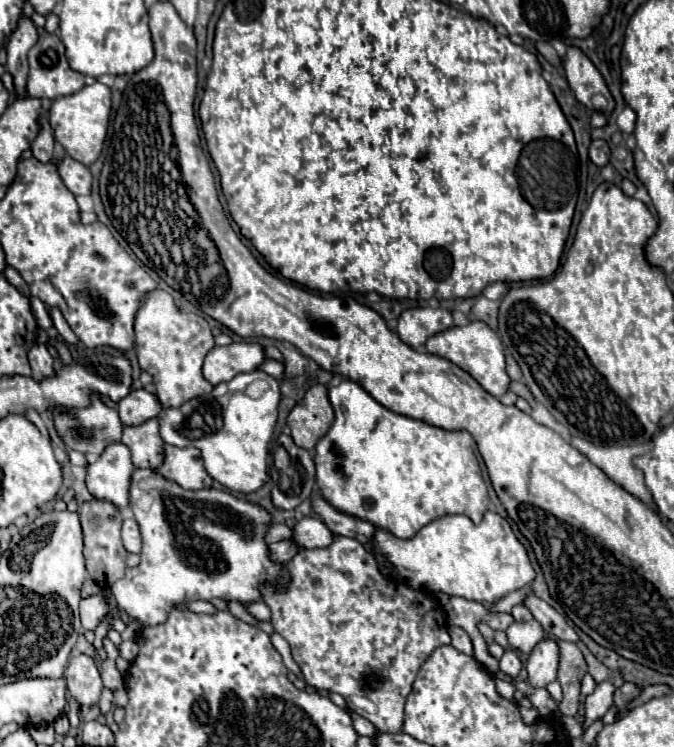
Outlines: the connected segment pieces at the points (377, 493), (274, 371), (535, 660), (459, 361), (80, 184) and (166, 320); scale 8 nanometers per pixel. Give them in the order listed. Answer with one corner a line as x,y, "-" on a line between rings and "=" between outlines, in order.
343,379
337,387
329,389
329,401
335,409
335,421
329,433
317,441
315,465
317,489
331,507
345,515
369,521
399,539
415,537
421,527
443,515
467,515
473,523
481,523
483,513
489,507
489,497
469,431
447,431
393,413
349,379
=
273,359
265,361
265,363
261,365
261,369
263,369
265,373
273,375
277,381
281,381
281,379
285,377
285,367
283,367
283,363
279,363
279,361
273,361
=
541,639
527,659
527,683
531,687
545,687
557,679
557,643
553,639
=
471,321
465,327
451,327
443,333
429,337
425,341
425,349
433,355
439,355
439,357
455,363
463,371
467,371
493,397
501,397
503,393
509,391
511,379
505,371
505,355
503,355
501,339
497,337
495,331
489,329
489,325
485,325
481,321
=
65,155
59,163
59,173
63,183
67,185
67,189
73,195
91,195
91,183
93,183
93,175
89,171
89,167
85,167
83,163
71,159
69,155
=
161,289
149,293
145,305
141,305
135,315
135,351
137,351
139,367
141,367
141,371
145,371
153,377
155,393
159,387
159,401
163,407
179,407
181,403
185,403
197,395
205,395
213,389
213,385
203,377
203,371
201,371
205,355
213,347
215,347
215,339
213,339
209,323
201,315
179,311
173,297

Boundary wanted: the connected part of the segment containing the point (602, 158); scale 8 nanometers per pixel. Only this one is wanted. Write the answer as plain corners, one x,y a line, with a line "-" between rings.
593,139
589,147
589,157
597,167
603,167
609,163
609,145
603,139

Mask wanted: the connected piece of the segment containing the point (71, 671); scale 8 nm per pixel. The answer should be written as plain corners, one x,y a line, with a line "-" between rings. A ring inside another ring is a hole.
83,653
75,655
69,661
69,667
65,671
65,679
67,679
69,695
81,707
93,707
99,703
103,683
101,683
99,669
91,657
87,657

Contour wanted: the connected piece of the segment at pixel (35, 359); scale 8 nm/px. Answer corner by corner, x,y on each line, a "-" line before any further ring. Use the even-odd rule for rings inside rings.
33,345
29,351
29,363
33,369
33,379
39,383
47,377
55,375
55,367
53,367
53,357
49,355
45,345

